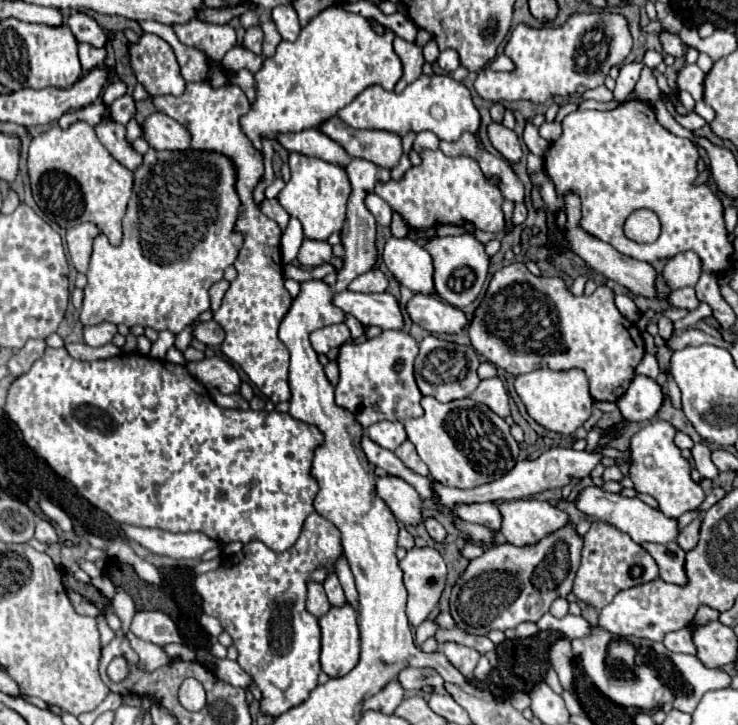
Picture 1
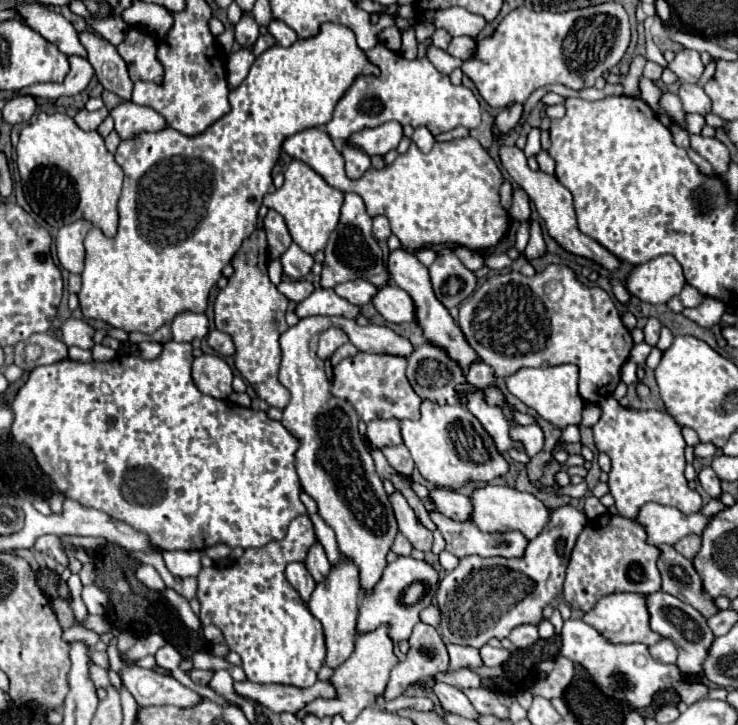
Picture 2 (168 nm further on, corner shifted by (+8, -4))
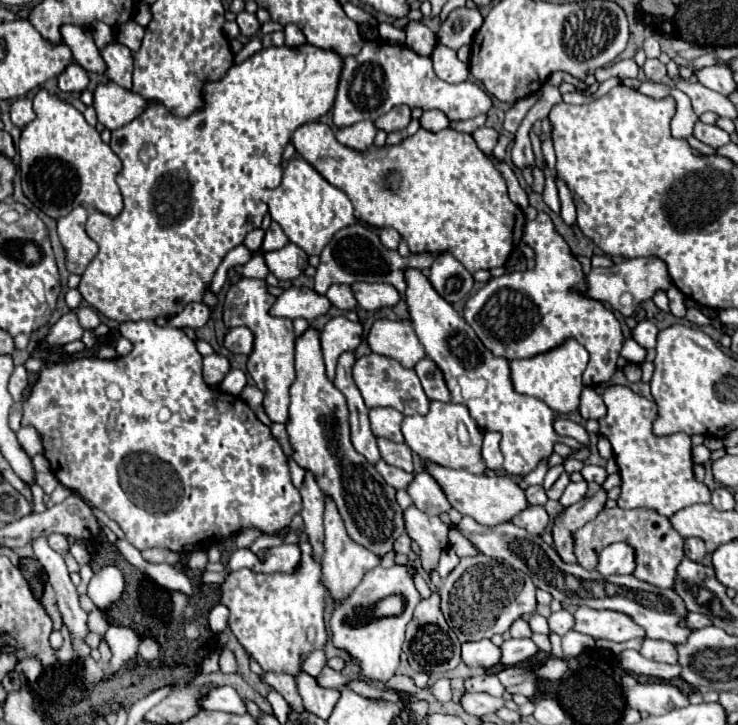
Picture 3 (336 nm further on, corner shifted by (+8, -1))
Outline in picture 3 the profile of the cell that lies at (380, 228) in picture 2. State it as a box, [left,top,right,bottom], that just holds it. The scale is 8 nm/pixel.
[380,229,400,249]

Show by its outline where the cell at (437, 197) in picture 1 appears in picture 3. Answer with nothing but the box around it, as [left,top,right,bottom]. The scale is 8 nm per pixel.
[292,121,524,273]

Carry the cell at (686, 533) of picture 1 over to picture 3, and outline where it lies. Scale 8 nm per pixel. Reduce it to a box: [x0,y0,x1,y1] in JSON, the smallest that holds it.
[684,537,706,563]

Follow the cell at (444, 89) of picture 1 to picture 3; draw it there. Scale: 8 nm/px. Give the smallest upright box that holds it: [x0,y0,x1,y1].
[334,39,492,127]

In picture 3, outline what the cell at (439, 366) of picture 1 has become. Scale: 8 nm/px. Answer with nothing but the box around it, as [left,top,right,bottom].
[414,357,450,403]

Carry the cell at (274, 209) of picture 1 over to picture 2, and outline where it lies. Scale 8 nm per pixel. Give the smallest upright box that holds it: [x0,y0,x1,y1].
[264,210,292,258]

